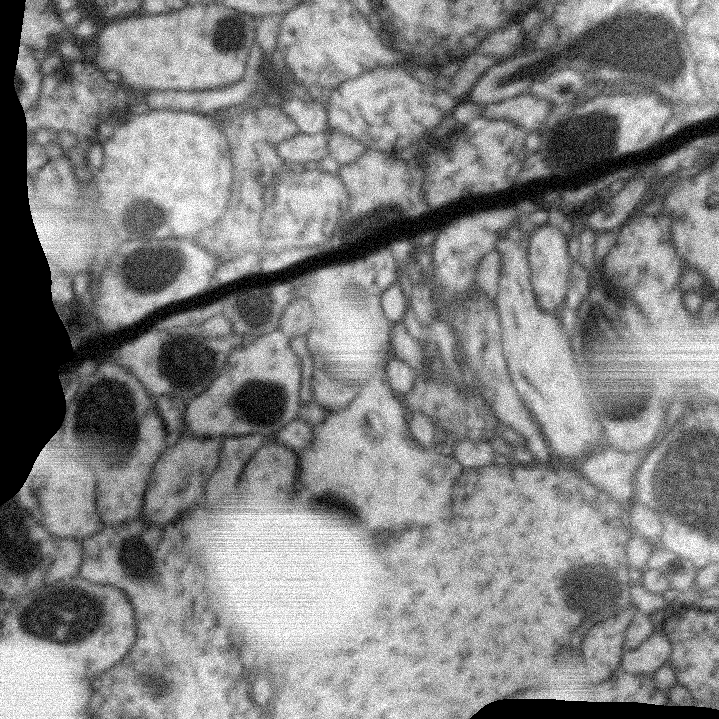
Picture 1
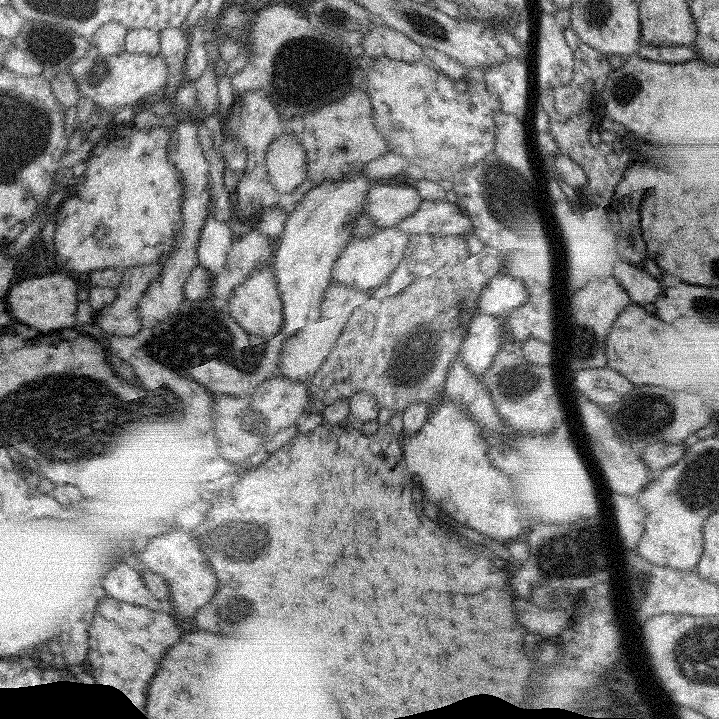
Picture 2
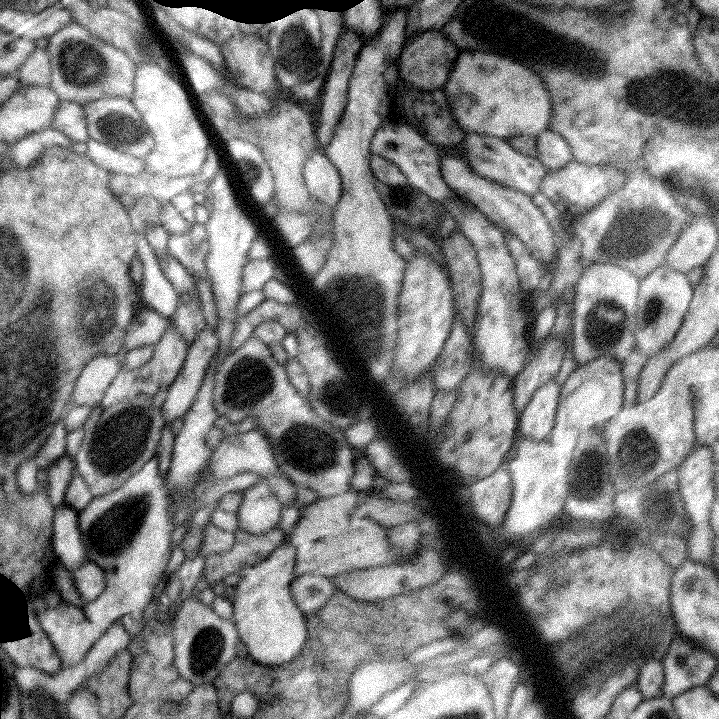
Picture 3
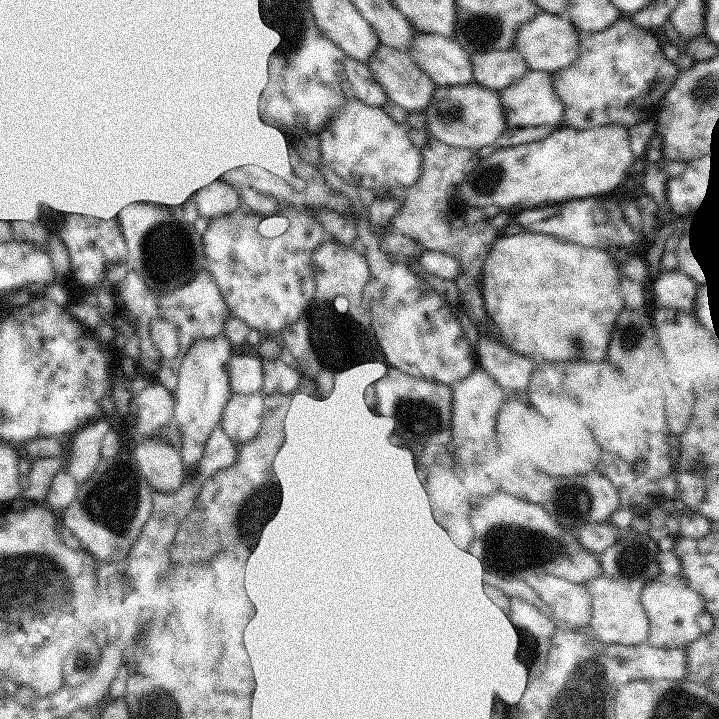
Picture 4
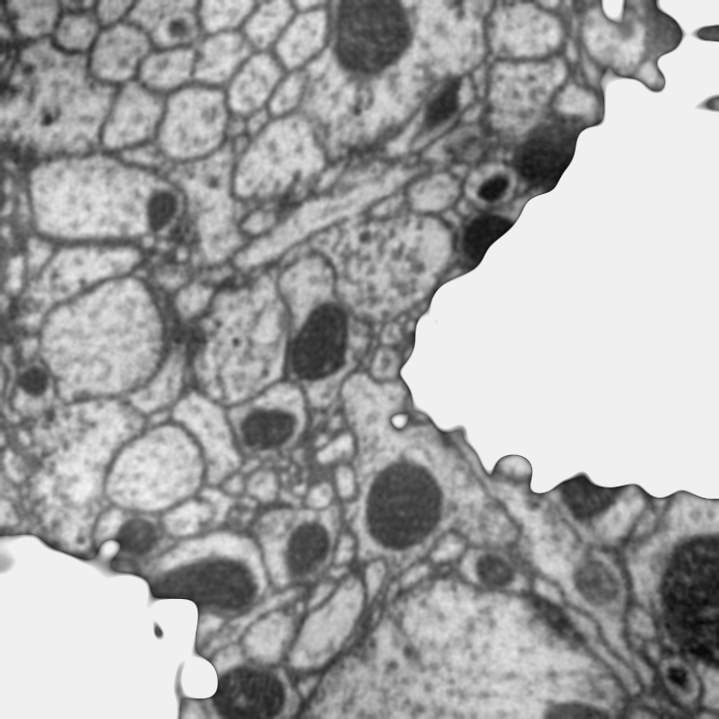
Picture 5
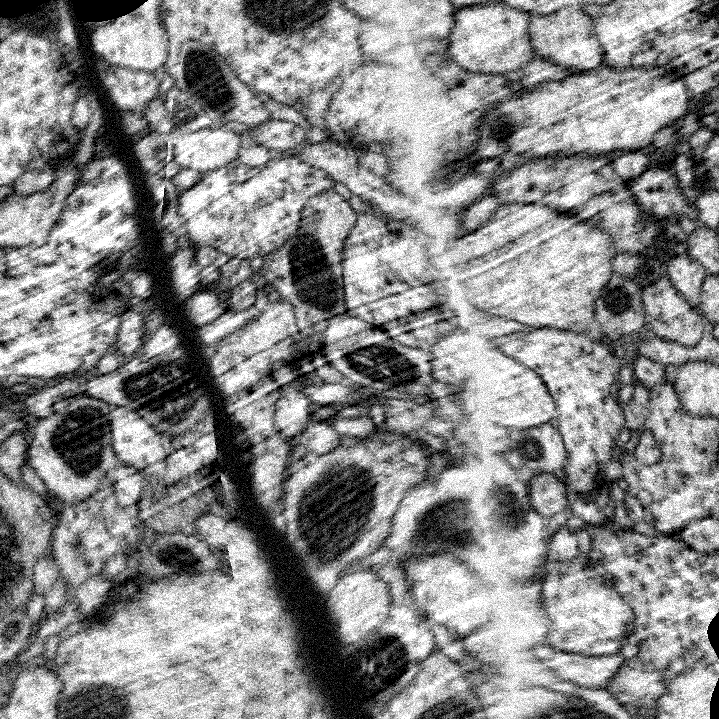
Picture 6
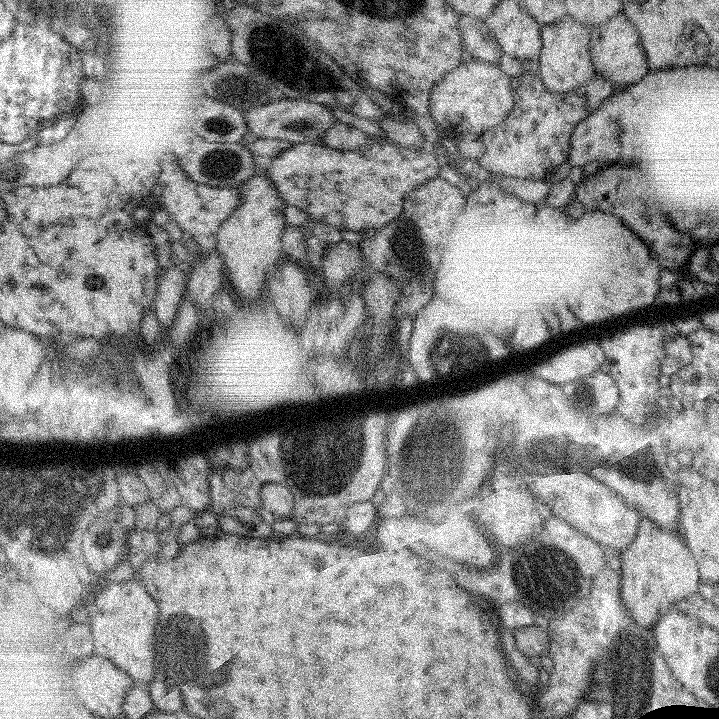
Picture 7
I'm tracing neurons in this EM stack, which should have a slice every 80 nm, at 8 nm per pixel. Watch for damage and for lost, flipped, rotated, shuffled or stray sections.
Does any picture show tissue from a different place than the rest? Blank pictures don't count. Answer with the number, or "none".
3

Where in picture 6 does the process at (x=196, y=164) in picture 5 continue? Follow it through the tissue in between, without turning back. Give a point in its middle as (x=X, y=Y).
(x=434, y=129)

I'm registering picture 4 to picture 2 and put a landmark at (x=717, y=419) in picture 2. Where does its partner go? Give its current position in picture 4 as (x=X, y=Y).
(x=631, y=502)

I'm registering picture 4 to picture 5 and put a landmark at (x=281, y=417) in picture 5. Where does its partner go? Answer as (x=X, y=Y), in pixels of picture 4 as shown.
(x=397, y=406)

